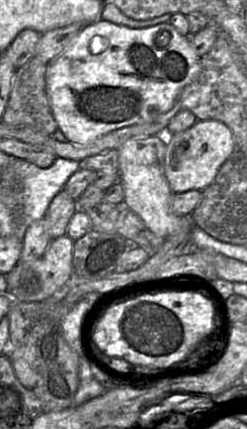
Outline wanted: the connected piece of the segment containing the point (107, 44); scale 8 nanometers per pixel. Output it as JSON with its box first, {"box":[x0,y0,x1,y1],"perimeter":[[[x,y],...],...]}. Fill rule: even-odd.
{"box":[46,19,201,144],"perimeter":[[[98,19],[96,22],[84,25],[80,32],[71,40],[66,49],[55,59],[47,63],[46,90],[54,119],[67,141],[74,144],[88,144],[109,132],[124,127],[154,123],[159,116],[167,113],[173,107],[179,93],[185,86],[197,79],[200,71],[201,57],[194,50],[189,36],[181,35],[169,22],[146,28],[128,28]]]}

